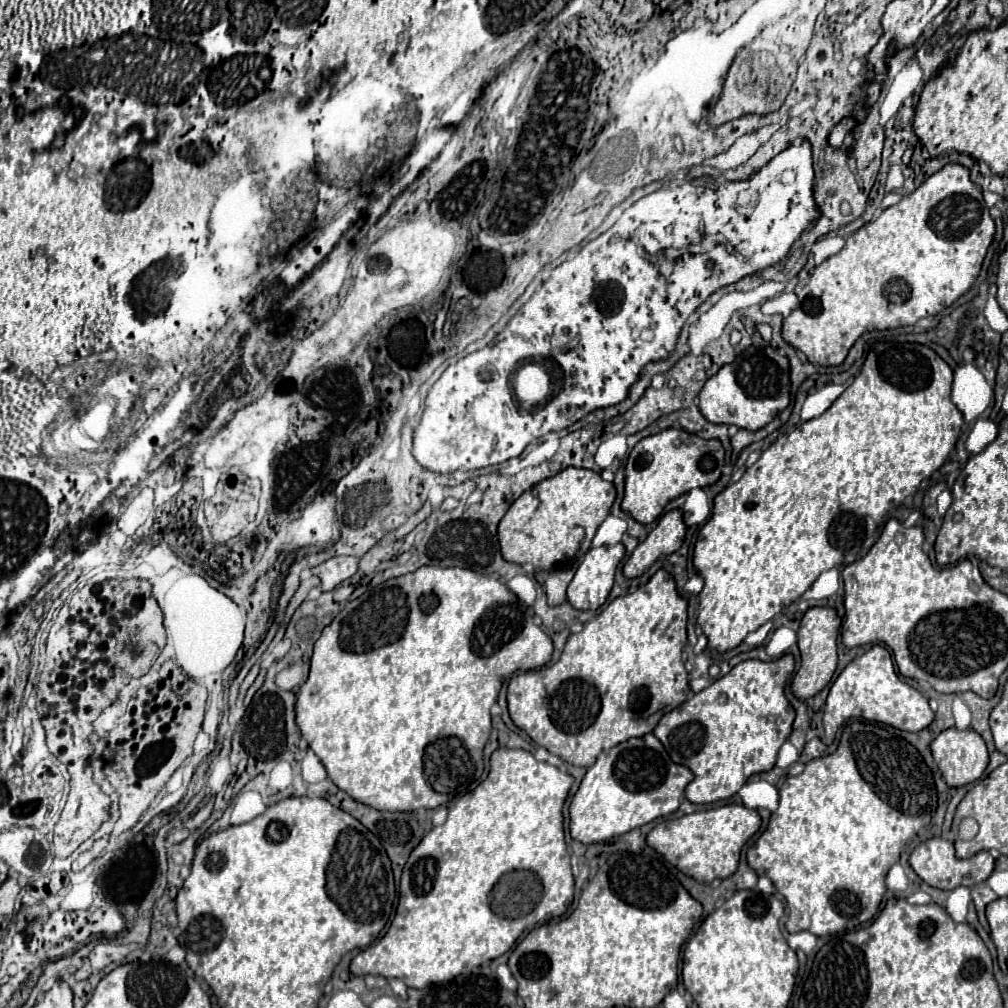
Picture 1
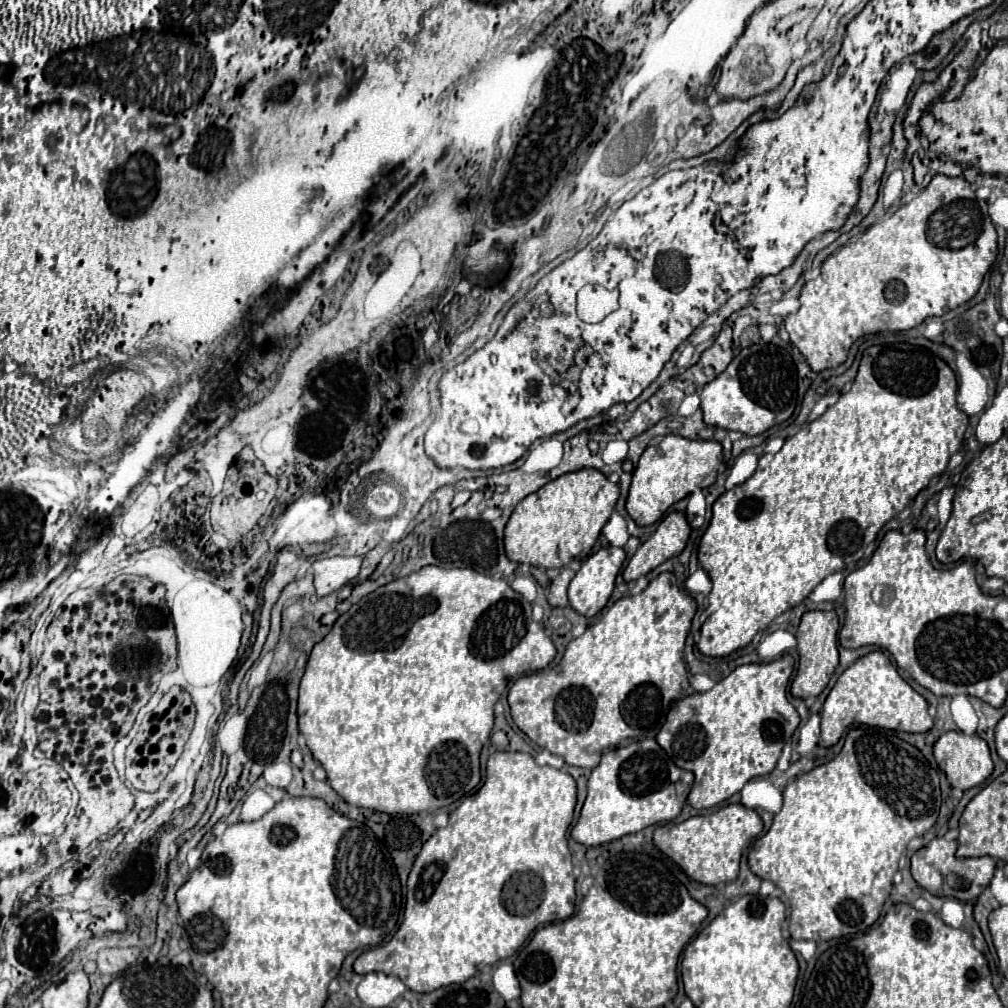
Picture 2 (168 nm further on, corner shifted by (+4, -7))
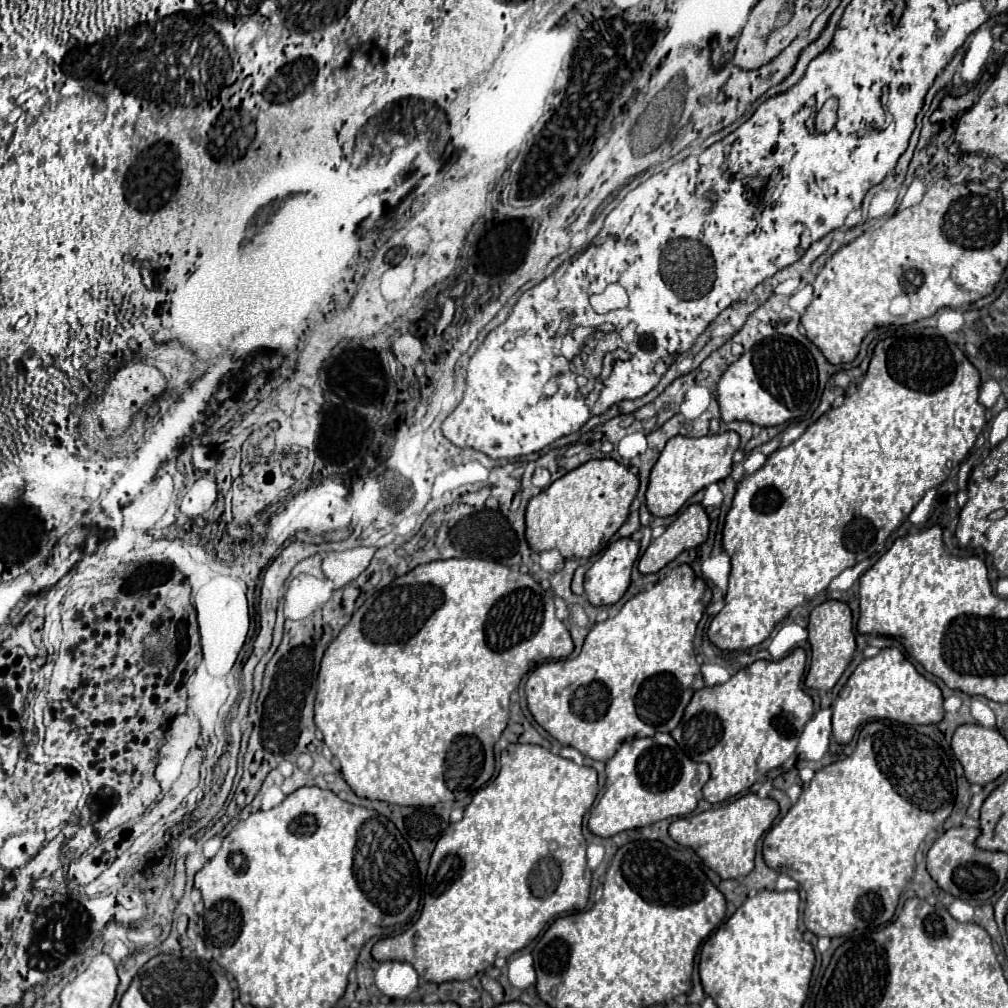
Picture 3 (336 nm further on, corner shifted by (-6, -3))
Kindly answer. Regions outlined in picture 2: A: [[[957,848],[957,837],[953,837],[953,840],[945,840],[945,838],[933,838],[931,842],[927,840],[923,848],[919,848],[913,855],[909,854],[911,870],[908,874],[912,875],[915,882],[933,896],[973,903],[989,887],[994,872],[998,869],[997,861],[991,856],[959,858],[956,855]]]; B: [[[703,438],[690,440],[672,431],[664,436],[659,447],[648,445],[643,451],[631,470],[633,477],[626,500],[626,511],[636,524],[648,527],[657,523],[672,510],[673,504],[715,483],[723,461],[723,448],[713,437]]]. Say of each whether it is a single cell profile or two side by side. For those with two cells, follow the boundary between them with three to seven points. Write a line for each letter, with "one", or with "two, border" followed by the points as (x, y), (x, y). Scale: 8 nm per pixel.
A: one
B: one

